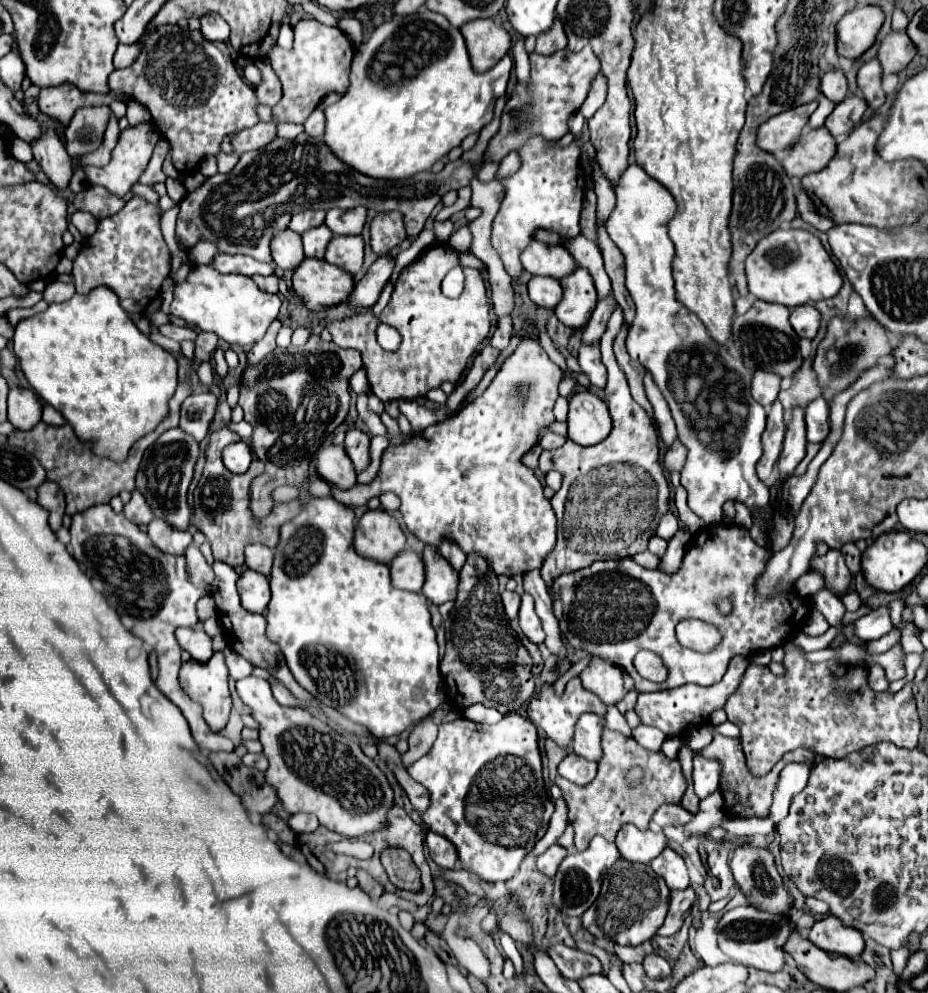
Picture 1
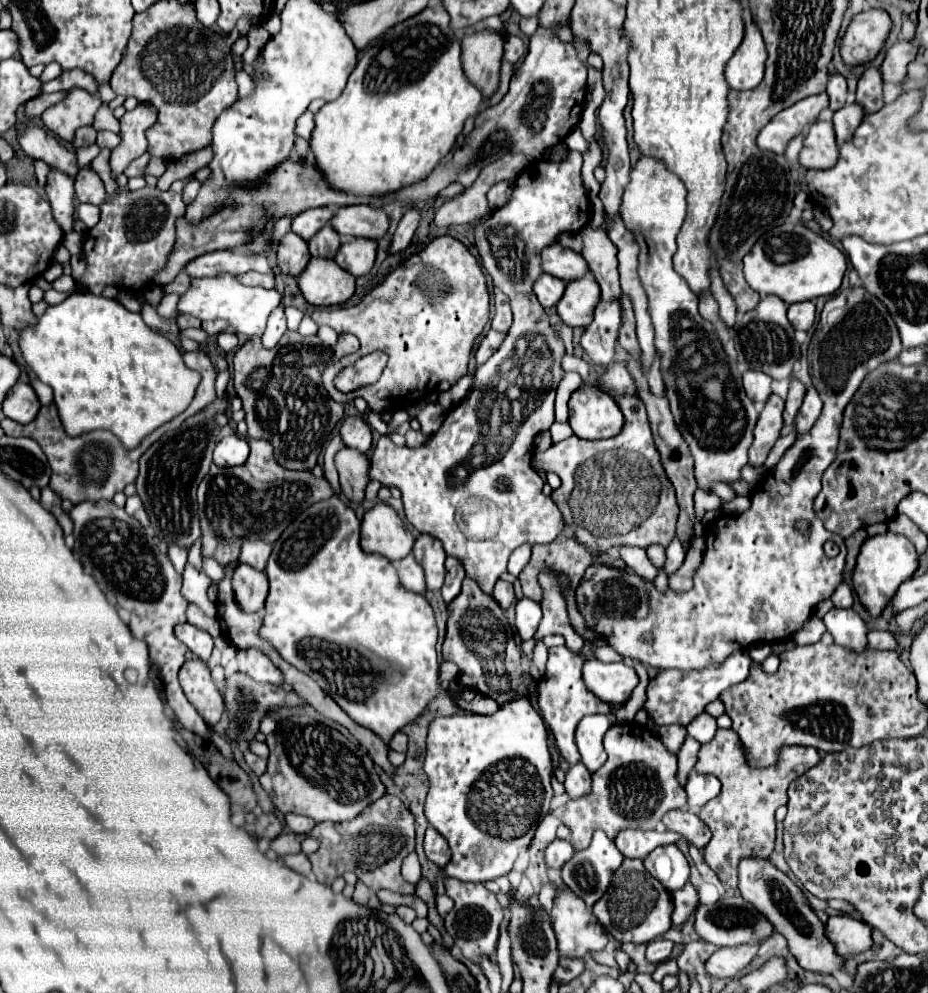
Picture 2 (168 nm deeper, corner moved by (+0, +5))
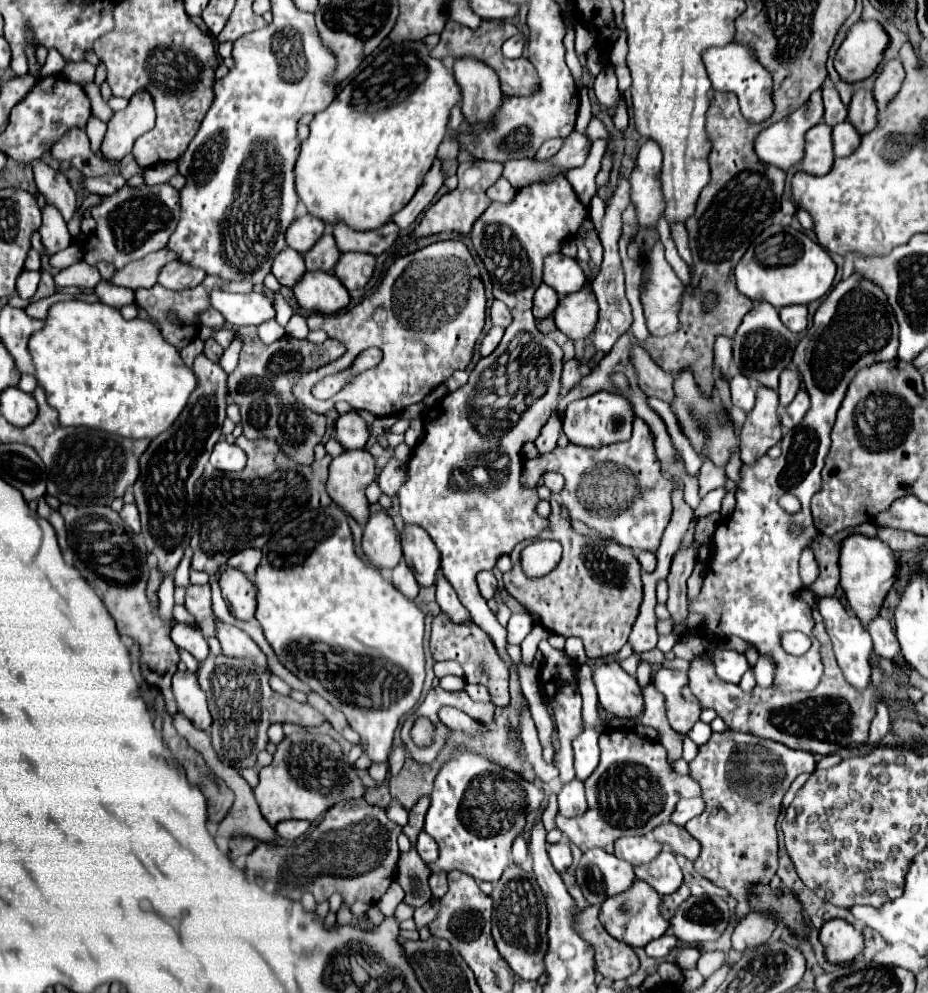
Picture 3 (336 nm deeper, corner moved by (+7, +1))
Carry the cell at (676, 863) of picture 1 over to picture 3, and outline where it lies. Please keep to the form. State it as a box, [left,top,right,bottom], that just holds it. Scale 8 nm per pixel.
[636,850,682,896]

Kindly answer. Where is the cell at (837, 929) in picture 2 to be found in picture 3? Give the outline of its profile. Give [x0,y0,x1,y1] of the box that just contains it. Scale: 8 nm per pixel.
[820,920,864,964]

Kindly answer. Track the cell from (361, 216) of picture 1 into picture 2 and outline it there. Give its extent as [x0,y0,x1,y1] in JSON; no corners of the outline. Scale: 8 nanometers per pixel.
[329,204,389,240]

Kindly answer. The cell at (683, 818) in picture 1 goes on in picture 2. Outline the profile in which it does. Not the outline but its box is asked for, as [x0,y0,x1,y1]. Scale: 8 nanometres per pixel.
[663,810,711,848]

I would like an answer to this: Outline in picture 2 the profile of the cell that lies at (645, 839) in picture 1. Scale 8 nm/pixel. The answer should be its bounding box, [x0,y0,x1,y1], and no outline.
[615,830,681,858]

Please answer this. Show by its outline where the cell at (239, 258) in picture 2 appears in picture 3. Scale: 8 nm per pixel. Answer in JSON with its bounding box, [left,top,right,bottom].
[158,260,204,290]

